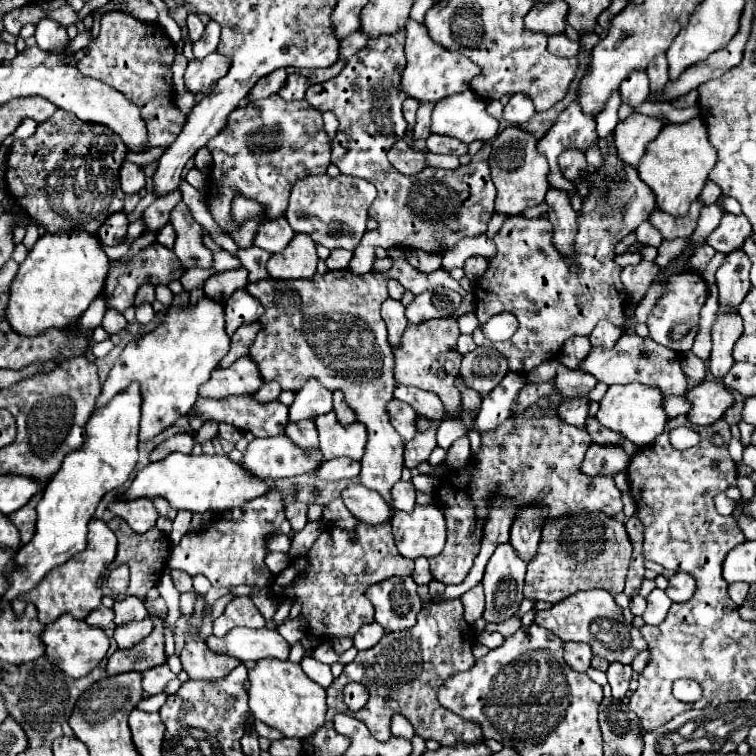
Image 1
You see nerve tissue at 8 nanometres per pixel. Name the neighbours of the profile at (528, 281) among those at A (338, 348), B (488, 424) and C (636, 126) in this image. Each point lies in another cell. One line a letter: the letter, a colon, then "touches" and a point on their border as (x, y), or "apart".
A: touches (474, 300)
B: touches (517, 372)
C: touches (622, 160)

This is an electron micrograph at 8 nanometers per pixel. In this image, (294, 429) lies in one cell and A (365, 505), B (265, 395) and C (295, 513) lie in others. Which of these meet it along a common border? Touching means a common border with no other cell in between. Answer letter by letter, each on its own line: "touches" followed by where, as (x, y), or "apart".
A: apart
B: apart
C: apart

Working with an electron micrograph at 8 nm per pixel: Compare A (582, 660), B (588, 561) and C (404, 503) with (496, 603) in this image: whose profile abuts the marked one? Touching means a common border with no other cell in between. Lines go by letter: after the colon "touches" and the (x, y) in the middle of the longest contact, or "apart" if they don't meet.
A: apart
B: touches (523, 580)
C: apart

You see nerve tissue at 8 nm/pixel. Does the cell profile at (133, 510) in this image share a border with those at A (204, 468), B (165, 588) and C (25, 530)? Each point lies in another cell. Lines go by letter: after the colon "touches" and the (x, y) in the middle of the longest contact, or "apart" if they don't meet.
A: touches (133, 500)
B: apart
C: apart

